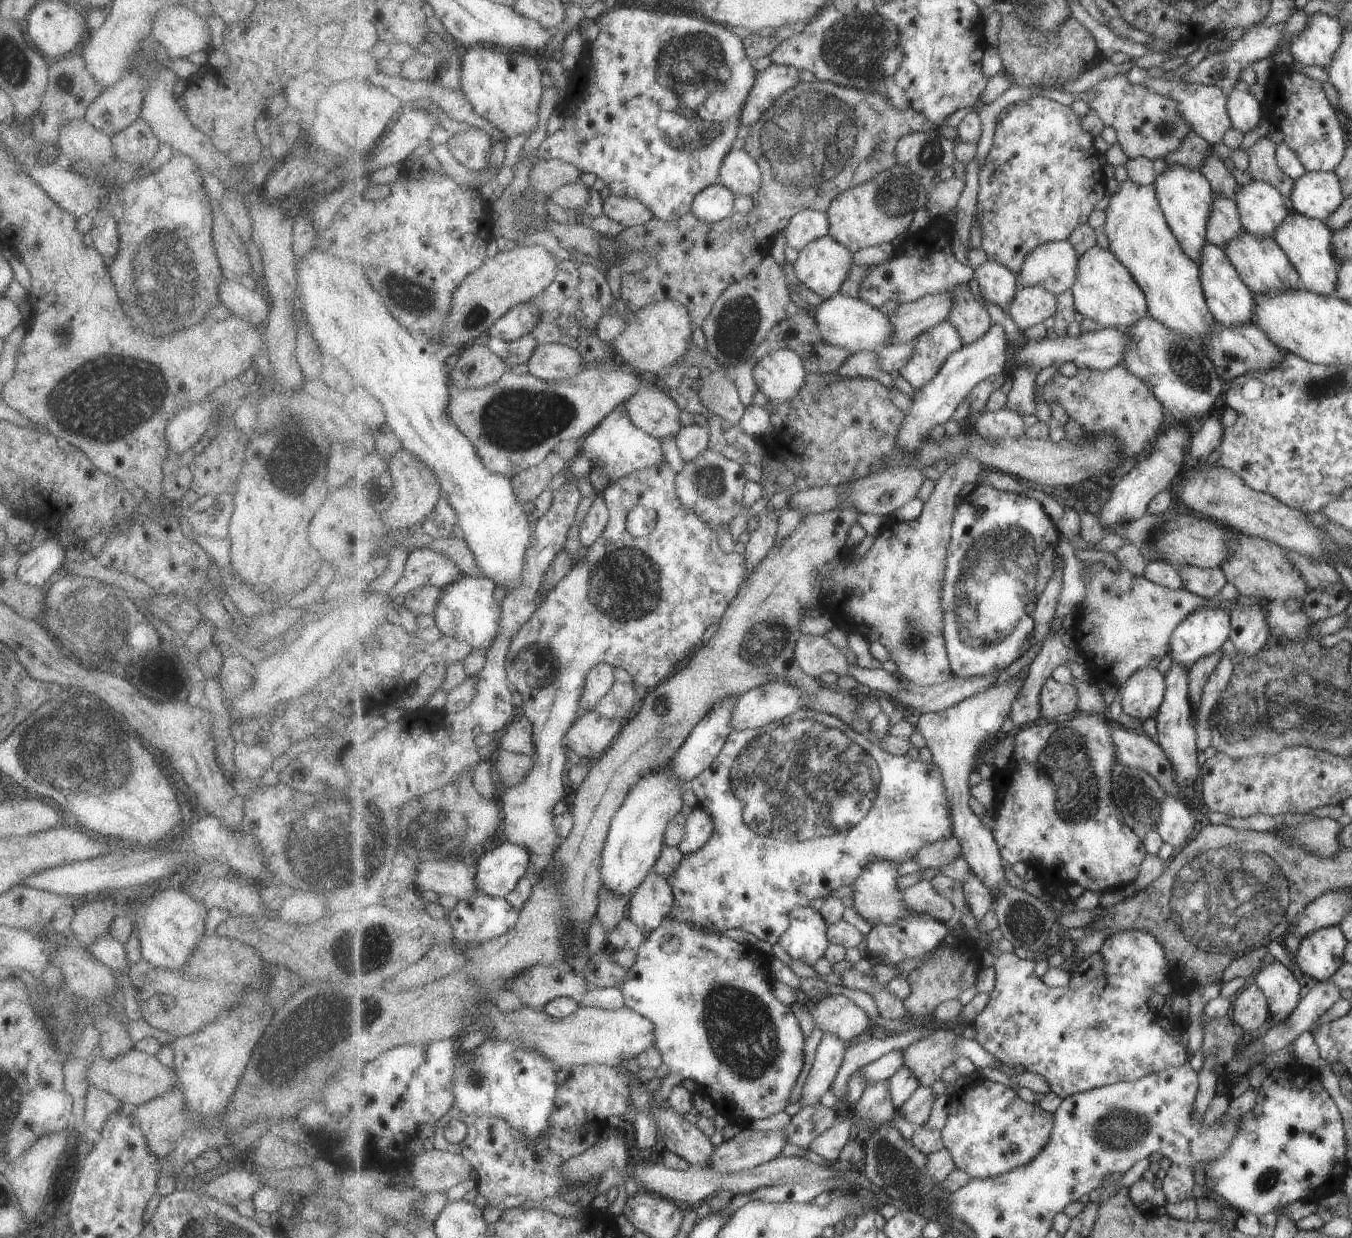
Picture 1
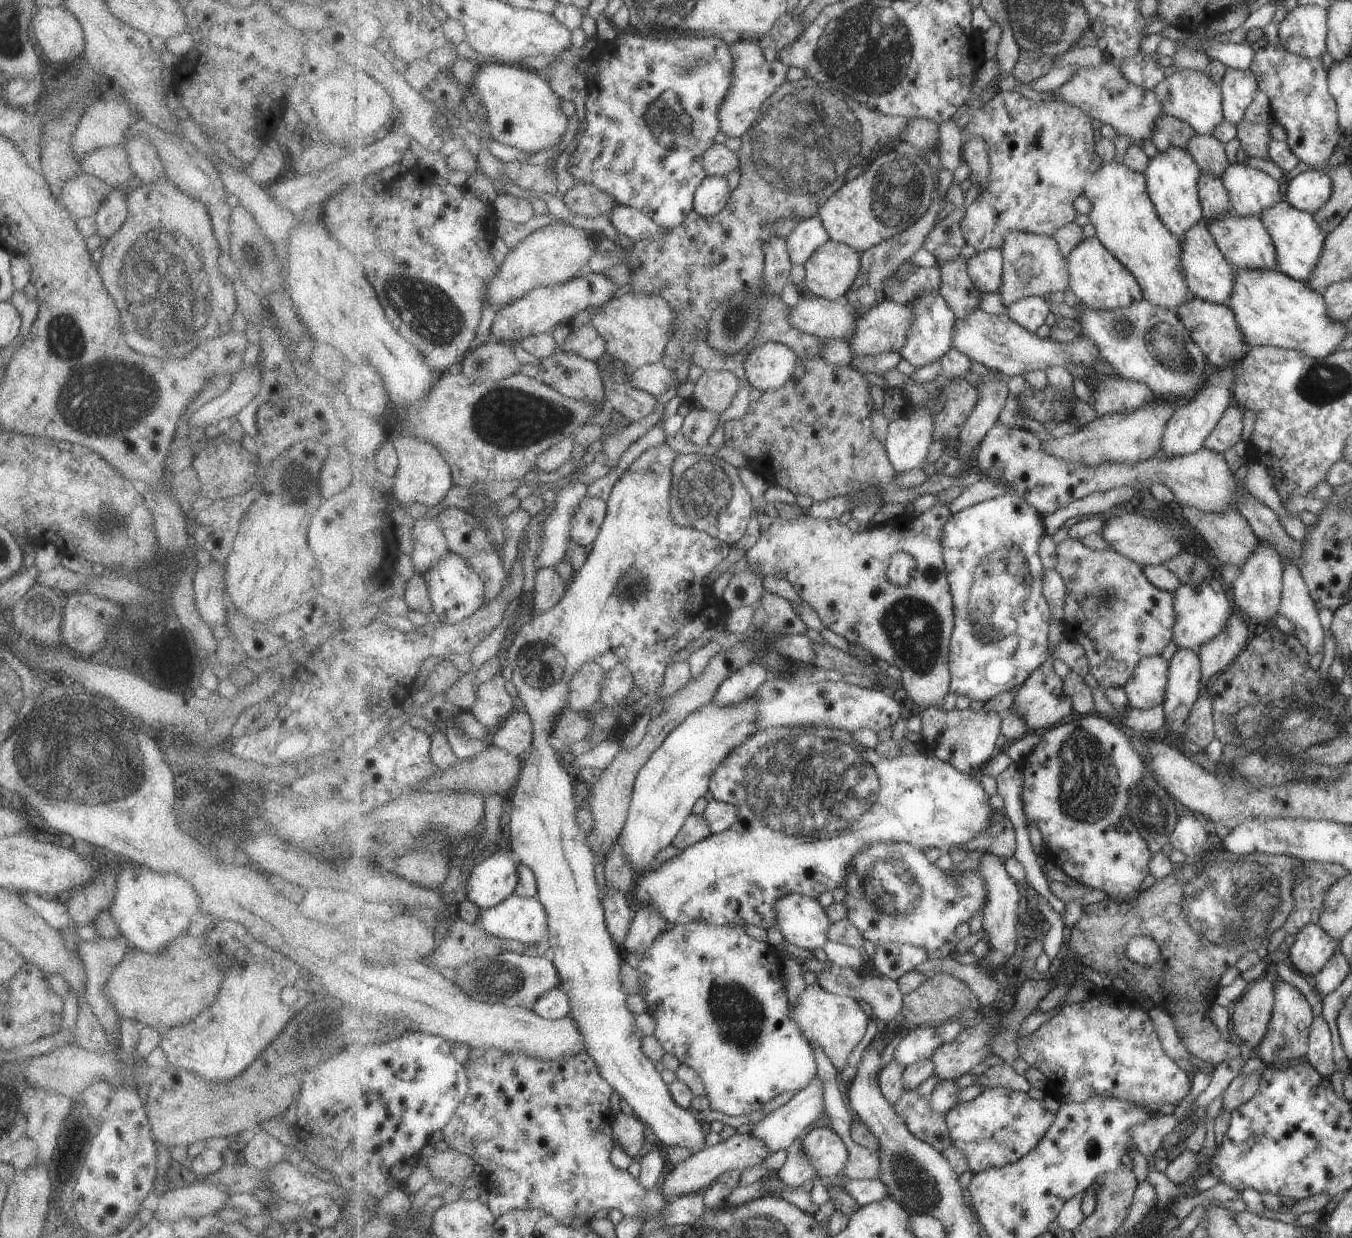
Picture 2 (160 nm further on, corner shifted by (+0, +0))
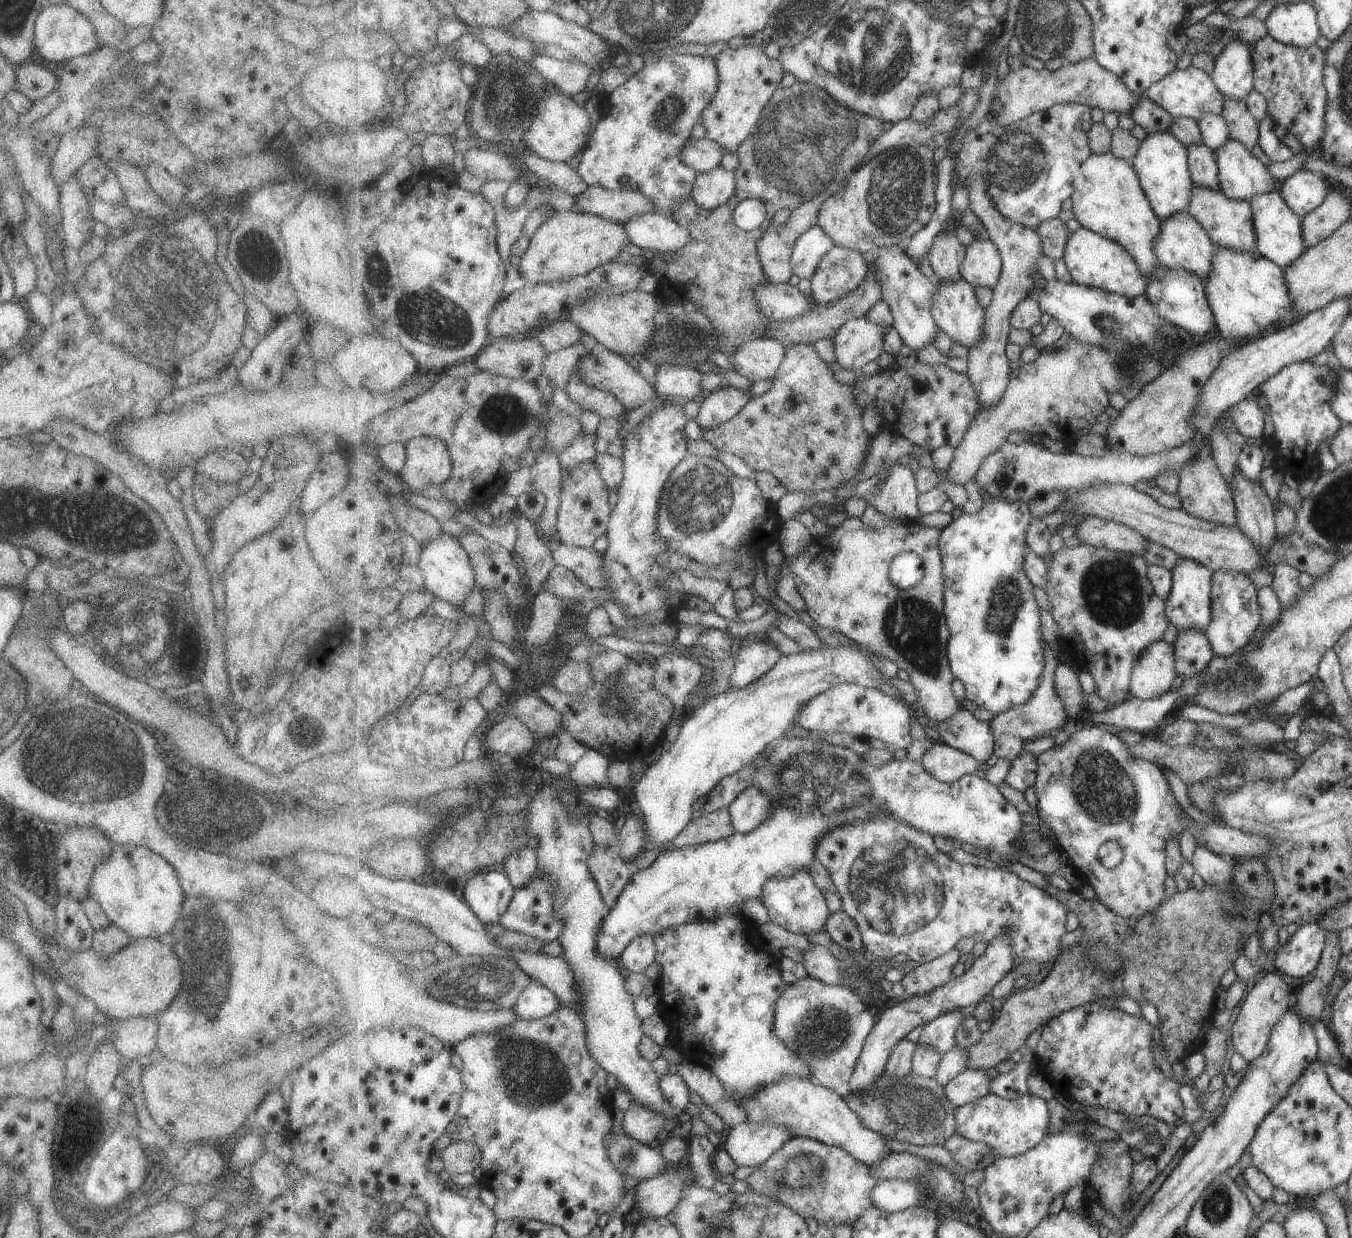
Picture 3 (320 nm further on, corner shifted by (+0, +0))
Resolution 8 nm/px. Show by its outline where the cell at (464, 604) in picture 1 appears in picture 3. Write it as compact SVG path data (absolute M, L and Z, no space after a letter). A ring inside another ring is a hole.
M442 533L436 540L426 543L422 548L421 559L418 563L423 573L424 586L436 596L451 604L464 606L468 596L472 594L477 584L477 572L465 544L452 533Z

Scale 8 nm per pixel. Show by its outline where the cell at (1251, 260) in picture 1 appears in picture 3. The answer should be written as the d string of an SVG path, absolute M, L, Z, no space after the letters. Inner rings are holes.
M1194 185L1192 202L1187 211L1205 228L1211 240L1218 246L1238 252L1256 251L1257 234L1254 226L1253 211L1249 200L1231 199L1221 189L1214 190Z

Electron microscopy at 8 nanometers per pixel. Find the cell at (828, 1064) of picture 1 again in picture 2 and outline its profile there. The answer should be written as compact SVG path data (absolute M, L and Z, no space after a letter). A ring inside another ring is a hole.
M817 1077L808 1088L805 1088L799 1093L795 1093L789 1103L782 1105L761 1121L752 1124L753 1129L750 1133L765 1141L772 1153L778 1152L778 1150L783 1150L787 1153L789 1148L796 1143L798 1139L807 1136L816 1120L822 1118L823 1114L826 1113L824 1108L826 1108L824 1086L822 1086L822 1080Z

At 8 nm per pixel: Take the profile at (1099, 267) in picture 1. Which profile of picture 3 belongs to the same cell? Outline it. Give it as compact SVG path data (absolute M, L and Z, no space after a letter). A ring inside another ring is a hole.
M1082 226L1081 229L1072 233L1064 259L1077 283L1103 288L1131 298L1147 294L1149 278L1134 255L1131 255L1122 243L1089 228Z

